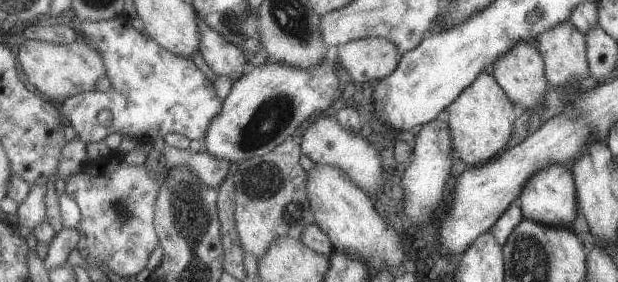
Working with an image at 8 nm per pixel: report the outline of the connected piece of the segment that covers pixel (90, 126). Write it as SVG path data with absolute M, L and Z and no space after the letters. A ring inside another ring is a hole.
M117 16L107 21L83 21L78 32L82 32L85 41L90 40L96 50L102 55L105 64L106 76L111 80L113 87L108 92L97 90L86 91L65 98L58 104L67 125L72 126L76 136L85 143L100 142L111 133L118 132L122 136L136 137L138 140L151 142L168 133L186 135L196 145L201 145L208 125L220 114L223 100L216 95L213 82L200 71L190 57L178 56L168 49L162 48L145 32L138 32L131 25L127 16ZM103 108L112 113L110 126L102 126L97 115Z

